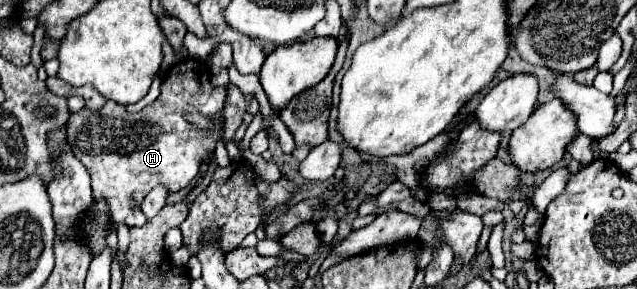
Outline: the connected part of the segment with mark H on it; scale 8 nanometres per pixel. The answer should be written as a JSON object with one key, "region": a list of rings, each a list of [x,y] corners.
{"region":[[[187,57],[169,69],[161,83],[161,95],[139,113],[129,113],[125,105],[113,103],[111,99],[97,111],[85,107],[71,113],[67,121],[67,143],[91,175],[93,199],[105,199],[109,219],[115,225],[145,225],[147,218],[140,205],[155,185],[163,185],[169,193],[175,193],[195,179],[201,161],[211,157],[217,139],[221,139],[223,121],[213,131],[203,133],[185,119],[185,113],[211,115],[223,111],[225,95],[225,87],[211,85],[205,63]]]}

